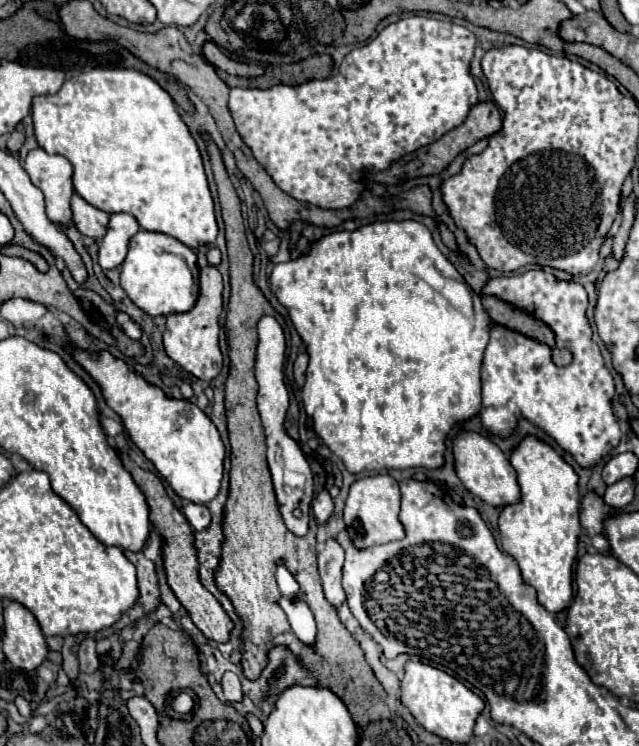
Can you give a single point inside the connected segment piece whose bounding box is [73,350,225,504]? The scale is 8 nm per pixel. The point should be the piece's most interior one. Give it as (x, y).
(184, 445)

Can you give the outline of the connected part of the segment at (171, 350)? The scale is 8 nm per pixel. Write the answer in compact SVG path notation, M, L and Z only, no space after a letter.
M215 266L201 268L199 274L199 298L189 312L169 314L167 328L163 332L163 346L171 360L181 368L197 376L199 380L213 380L223 366L223 354L219 350L219 314L223 310L223 280Z

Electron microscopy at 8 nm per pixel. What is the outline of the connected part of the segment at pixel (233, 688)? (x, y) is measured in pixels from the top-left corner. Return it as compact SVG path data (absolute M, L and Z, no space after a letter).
M225 672L223 680L221 680L221 686L223 686L223 694L225 694L225 700L227 702L241 702L243 700L241 682L239 682L239 676L237 674Z

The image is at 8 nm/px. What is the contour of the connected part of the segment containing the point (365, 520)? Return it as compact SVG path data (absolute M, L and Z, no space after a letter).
M377 474L353 482L345 502L345 524L355 548L363 550L369 546L401 540L405 536L405 528L399 522L399 504L399 484L389 474Z

